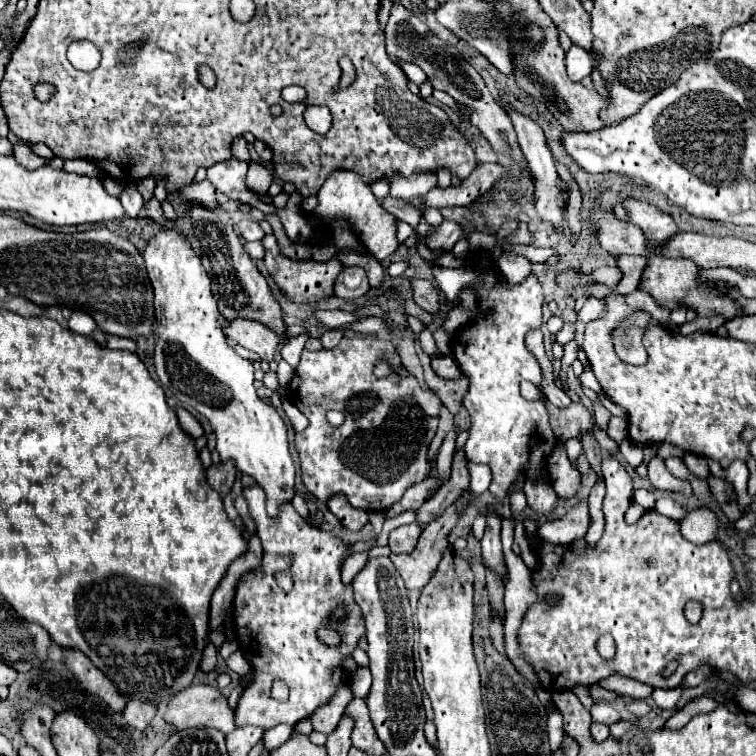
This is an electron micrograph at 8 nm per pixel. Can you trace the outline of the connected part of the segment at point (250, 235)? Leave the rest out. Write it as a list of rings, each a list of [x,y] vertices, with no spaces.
[[[245,218],[245,220],[241,220],[241,222],[237,224],[237,234],[239,234],[243,240],[261,240],[261,238],[265,236],[263,230],[261,230],[261,226],[259,226],[259,222],[249,220],[249,218]]]

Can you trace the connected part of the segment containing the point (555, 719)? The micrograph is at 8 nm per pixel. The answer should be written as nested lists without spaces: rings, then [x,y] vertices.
[[[551,708],[547,710],[547,734],[549,734],[549,744],[551,744],[551,750],[555,752],[559,748],[559,742],[563,740],[563,716],[559,714],[557,708]]]

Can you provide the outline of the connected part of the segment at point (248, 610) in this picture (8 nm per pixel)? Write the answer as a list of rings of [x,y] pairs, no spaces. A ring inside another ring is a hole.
[[[257,484],[243,488],[243,498],[257,526],[263,560],[257,568],[241,576],[233,602],[237,642],[253,670],[253,682],[245,688],[235,710],[235,724],[253,724],[267,730],[277,724],[297,724],[311,716],[335,694],[341,682],[347,682],[341,662],[357,648],[359,638],[365,636],[365,620],[359,606],[353,602],[351,584],[345,586],[341,582],[341,562],[351,556],[349,548],[333,534],[307,524],[291,504],[285,504],[277,518],[269,518],[265,514],[265,494]],[[285,568],[293,572],[293,588],[289,592],[281,590],[275,582],[275,574]],[[339,604],[345,606],[347,618],[333,624],[327,620],[327,614]],[[323,626],[341,634],[341,646],[329,648],[317,640],[317,630]],[[275,680],[283,680],[289,688],[289,698],[285,702],[271,696]]]

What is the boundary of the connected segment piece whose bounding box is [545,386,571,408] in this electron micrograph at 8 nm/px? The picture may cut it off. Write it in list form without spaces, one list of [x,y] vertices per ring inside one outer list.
[[[553,386],[551,394],[545,394],[545,396],[547,396],[549,402],[555,402],[555,406],[559,406],[559,408],[565,408],[565,406],[571,404],[571,398],[561,388],[557,388],[557,386]]]

